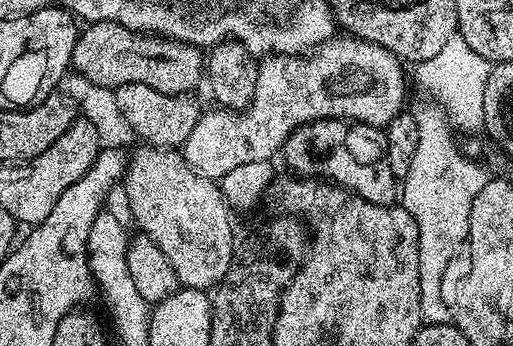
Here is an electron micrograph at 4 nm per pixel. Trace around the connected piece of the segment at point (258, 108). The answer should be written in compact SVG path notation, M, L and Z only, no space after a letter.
M350 37L331 39L318 46L309 55L288 57L270 55L258 66L256 91L250 106L238 112L214 107L211 113L203 112L196 127L180 148L186 164L201 177L221 179L228 171L246 163L270 161L281 150L282 144L296 131L299 125L309 121L323 121L329 117L344 121L357 121L364 125L385 127L397 113L403 112L406 101L406 77L402 74L403 62L384 47L371 41L359 41Z

